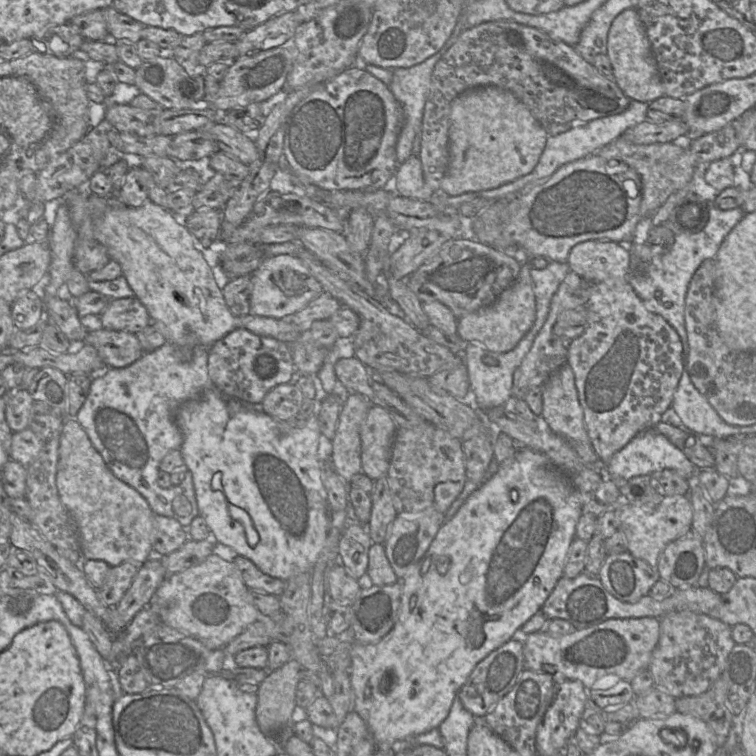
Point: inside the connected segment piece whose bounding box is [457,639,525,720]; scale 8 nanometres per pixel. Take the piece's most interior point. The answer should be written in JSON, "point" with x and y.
{"point":[492,678]}

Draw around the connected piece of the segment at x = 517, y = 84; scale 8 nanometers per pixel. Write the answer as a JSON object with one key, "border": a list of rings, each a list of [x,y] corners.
{"border":[[[511,21],[486,22],[467,29],[436,63],[425,103],[419,158],[425,183],[433,193],[441,191],[441,181],[449,164],[452,102],[464,91],[480,86],[497,86],[512,92],[541,123],[549,136],[566,132],[597,118],[619,114],[631,102],[613,78],[604,76],[594,65],[580,56],[573,46],[554,39],[543,31]]]}

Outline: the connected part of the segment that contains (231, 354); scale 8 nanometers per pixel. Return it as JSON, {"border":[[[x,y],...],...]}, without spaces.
{"border":[[[244,328],[231,331],[209,348],[208,373],[213,387],[222,394],[257,407],[272,388],[296,377],[289,344]]]}

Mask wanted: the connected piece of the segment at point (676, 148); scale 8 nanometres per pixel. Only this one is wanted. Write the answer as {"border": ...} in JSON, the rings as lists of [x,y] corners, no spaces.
{"border":[[[619,137],[596,153],[605,159],[623,161],[637,173],[641,181],[640,215],[642,218],[651,218],[671,194],[687,186],[698,164],[688,147],[673,142],[637,145]]]}

